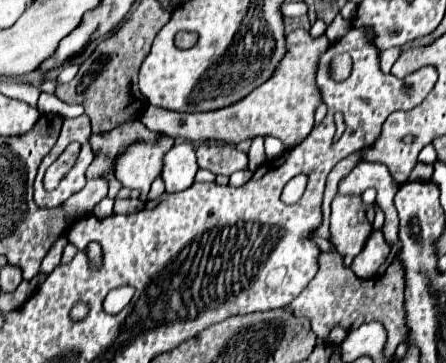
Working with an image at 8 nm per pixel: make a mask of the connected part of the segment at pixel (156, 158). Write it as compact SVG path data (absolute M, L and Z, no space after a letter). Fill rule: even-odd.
M161 137L157 143L135 143L129 145L123 155L117 157L115 177L123 187L139 189L141 197L147 197L147 191L153 179L163 169L163 157L173 147L173 139Z

